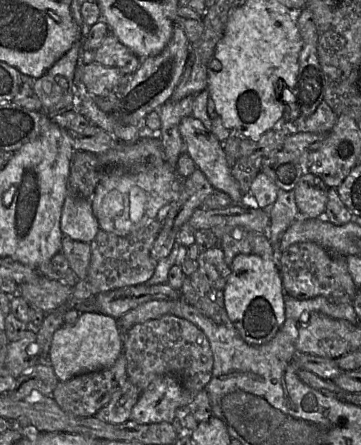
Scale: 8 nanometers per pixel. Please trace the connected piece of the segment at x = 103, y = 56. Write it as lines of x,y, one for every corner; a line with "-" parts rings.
108,32
93,52
94,62
116,68
124,75
132,75
137,70
141,60
111,32

